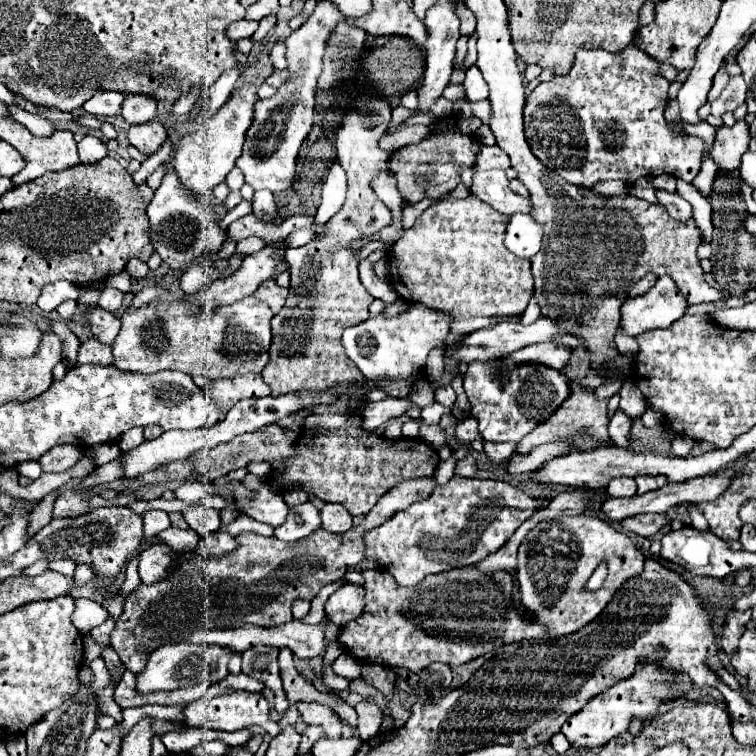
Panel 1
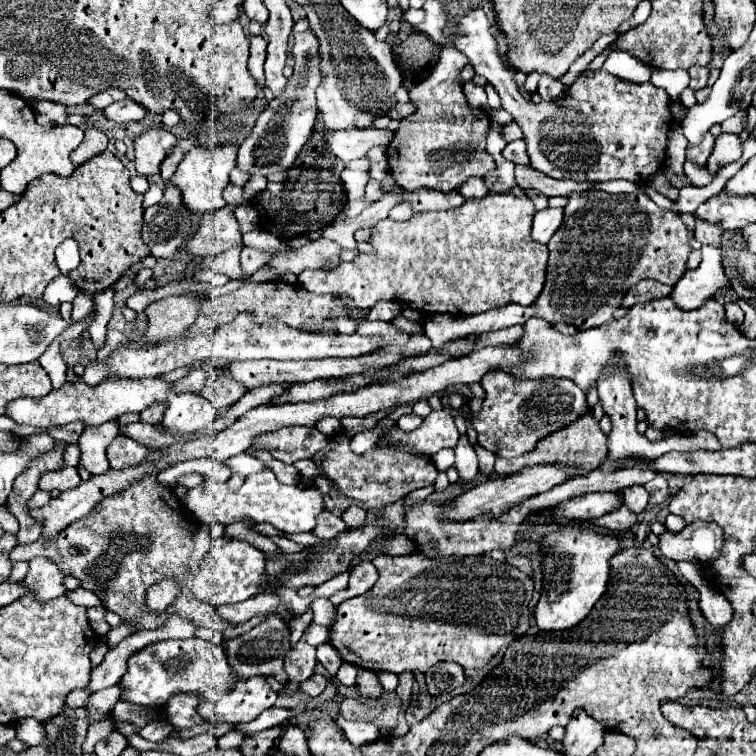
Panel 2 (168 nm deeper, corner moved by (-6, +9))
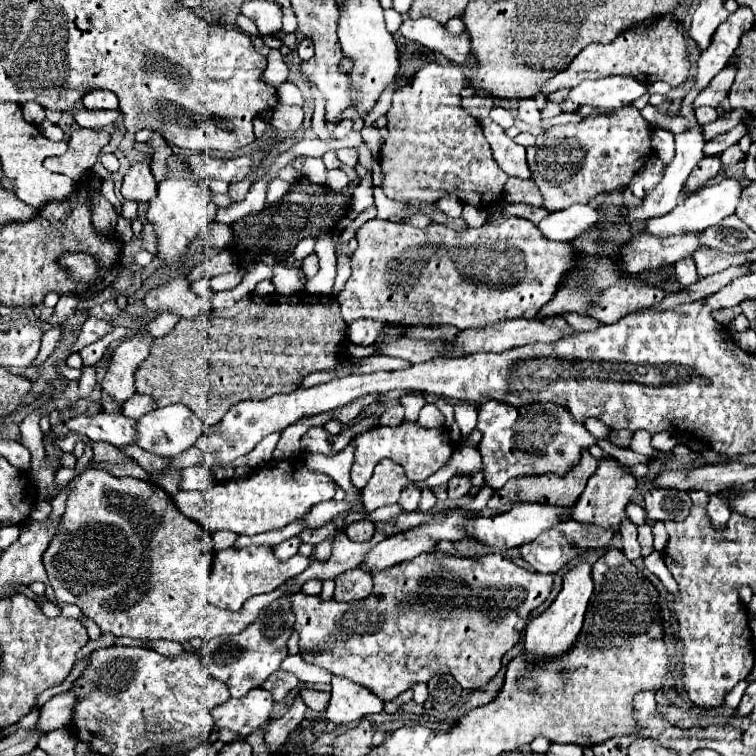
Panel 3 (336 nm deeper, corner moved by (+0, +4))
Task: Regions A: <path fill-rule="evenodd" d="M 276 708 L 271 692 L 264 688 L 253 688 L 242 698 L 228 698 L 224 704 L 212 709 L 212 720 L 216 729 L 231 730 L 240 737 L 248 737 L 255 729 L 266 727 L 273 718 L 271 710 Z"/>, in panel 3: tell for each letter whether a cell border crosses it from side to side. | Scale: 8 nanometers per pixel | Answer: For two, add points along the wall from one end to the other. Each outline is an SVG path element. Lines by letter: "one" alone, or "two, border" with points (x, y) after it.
A: one

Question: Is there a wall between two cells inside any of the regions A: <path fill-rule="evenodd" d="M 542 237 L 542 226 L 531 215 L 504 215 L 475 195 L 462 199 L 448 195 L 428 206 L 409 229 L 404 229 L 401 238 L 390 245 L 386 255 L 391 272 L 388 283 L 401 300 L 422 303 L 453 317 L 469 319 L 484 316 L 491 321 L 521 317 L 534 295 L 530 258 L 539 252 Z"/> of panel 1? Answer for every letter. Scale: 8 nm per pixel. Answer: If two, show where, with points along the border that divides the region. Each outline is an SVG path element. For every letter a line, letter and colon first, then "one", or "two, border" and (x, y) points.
A: two, border (508, 215), (503, 244), (509, 251), (529, 259)

